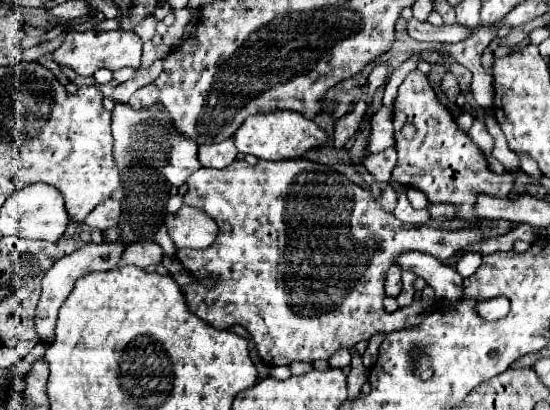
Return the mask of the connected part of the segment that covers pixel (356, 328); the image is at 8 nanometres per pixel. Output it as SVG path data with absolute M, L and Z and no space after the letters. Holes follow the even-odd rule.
M306 158L292 162L258 162L250 166L246 160L234 160L222 170L200 168L188 178L184 204L204 210L218 224L218 238L206 250L178 250L176 260L194 276L194 284L184 286L188 310L218 330L234 324L244 326L256 346L258 356L270 366L288 366L292 362L328 360L340 348L352 348L362 340L370 340L378 332L414 328L432 312L424 300L393 313L384 312L384 278L394 258L402 252L428 252L438 260L450 258L466 244L476 244L510 232L506 220L486 220L478 228L468 228L462 220L424 224L402 224L394 214L386 212L372 192L362 190L344 174L330 170ZM214 276L216 286L206 288L200 280Z

